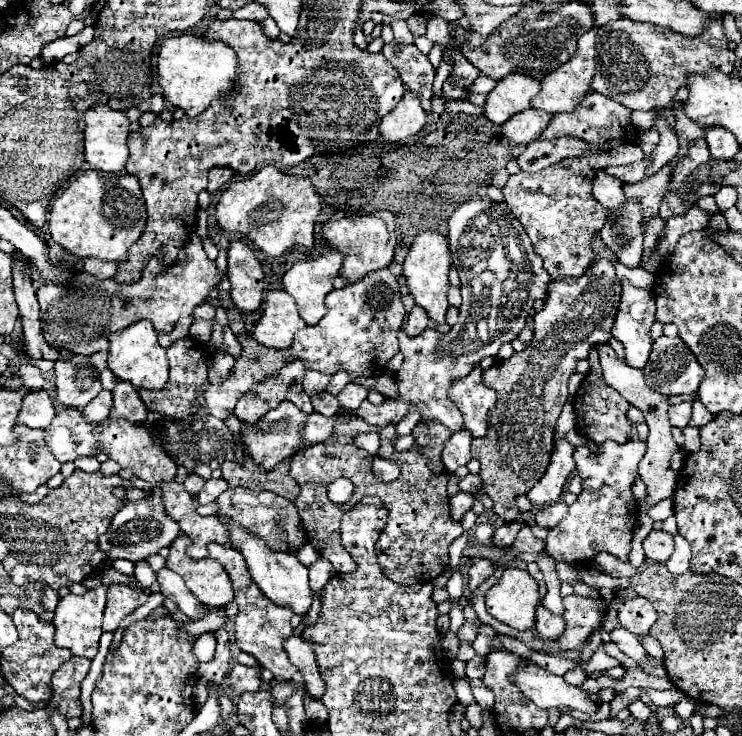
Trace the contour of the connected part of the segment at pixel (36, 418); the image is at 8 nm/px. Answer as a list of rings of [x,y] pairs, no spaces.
[[[29,392],[23,398],[23,408],[19,412],[17,424],[25,424],[29,428],[45,428],[55,416],[55,404],[51,396],[41,392]]]

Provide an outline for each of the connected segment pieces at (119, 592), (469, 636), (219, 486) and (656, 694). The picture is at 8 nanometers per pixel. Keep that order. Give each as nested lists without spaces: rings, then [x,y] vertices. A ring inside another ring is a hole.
[[[111,584],[109,586],[109,598],[103,618],[103,630],[115,632],[123,618],[133,614],[141,604],[147,602],[147,594],[141,588],[131,588],[123,584]]]
[[[471,614],[471,618],[465,620],[465,624],[457,630],[457,638],[461,642],[473,642],[477,636],[477,616]]]
[[[211,478],[211,480],[205,482],[203,490],[197,494],[197,502],[199,502],[199,504],[209,504],[209,502],[213,502],[213,500],[217,500],[217,496],[219,496],[221,492],[225,492],[225,488],[227,488],[227,482],[225,482],[223,478],[219,478],[219,480]]]
[[[673,687],[672,689],[666,691],[656,691],[653,689],[644,688],[642,688],[641,690],[649,694],[649,697],[656,706],[664,708],[675,707],[675,705],[677,705],[685,695],[676,687]]]

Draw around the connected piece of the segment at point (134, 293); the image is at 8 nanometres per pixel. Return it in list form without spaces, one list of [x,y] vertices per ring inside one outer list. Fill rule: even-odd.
[[[191,236],[185,244],[183,262],[175,262],[169,268],[163,268],[157,258],[151,258],[141,272],[141,280],[129,286],[117,284],[115,280],[97,280],[79,272],[71,284],[47,284],[37,290],[37,300],[41,306],[41,328],[45,340],[53,348],[63,348],[73,354],[91,356],[99,350],[107,350],[107,336],[123,330],[139,320],[151,320],[155,330],[171,332],[179,318],[189,316],[199,304],[203,304],[209,294],[225,280],[227,276],[211,262],[201,246],[197,236]]]

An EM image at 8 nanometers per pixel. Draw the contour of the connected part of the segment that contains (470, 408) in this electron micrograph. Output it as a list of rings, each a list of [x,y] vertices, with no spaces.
[[[475,368],[469,376],[461,378],[461,380],[455,380],[449,388],[449,398],[457,404],[457,408],[461,410],[463,414],[463,420],[465,420],[465,430],[471,432],[473,438],[483,438],[487,434],[487,428],[489,428],[489,410],[493,408],[493,404],[497,402],[497,392],[493,392],[491,388],[483,386],[483,380],[481,380],[481,374],[483,370],[481,368]]]

